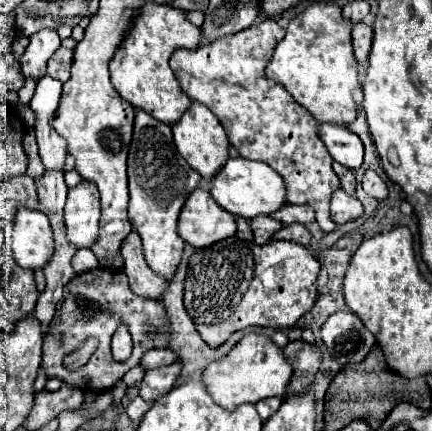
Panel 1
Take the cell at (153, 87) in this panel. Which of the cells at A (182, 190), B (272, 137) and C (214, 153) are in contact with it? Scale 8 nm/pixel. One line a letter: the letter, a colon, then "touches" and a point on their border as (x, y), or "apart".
A: touches (153, 117)
B: touches (174, 74)
C: touches (182, 115)

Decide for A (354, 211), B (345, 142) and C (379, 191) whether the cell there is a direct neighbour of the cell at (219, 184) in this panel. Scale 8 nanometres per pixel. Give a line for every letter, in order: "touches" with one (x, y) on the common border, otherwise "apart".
A: apart
B: apart
C: apart

